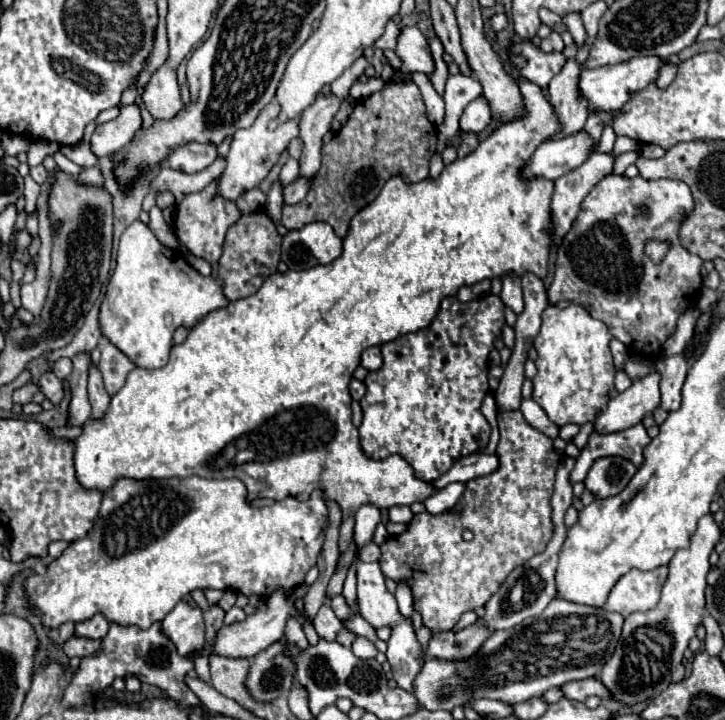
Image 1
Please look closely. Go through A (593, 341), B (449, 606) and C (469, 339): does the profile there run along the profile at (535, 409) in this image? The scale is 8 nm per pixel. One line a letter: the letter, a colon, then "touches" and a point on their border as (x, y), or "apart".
A: touches (545, 412)
B: touches (533, 426)
C: apart

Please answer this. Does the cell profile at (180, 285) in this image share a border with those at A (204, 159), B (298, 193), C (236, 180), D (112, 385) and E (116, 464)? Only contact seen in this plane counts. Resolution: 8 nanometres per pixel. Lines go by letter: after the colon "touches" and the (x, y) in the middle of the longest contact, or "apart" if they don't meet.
A: apart
B: apart
C: apart
D: touches (122, 352)
E: touches (157, 367)

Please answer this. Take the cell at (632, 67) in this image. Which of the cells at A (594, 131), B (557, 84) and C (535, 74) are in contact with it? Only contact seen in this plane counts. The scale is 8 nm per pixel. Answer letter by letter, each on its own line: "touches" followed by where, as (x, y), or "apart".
A: touches (595, 113)
B: touches (579, 93)
C: apart

